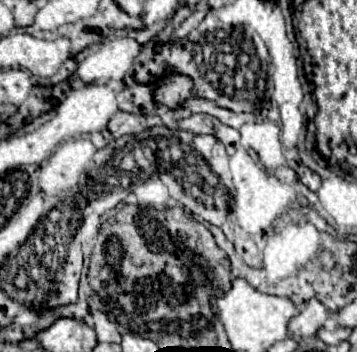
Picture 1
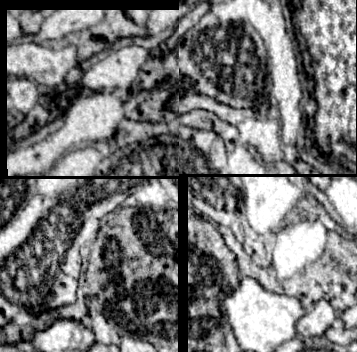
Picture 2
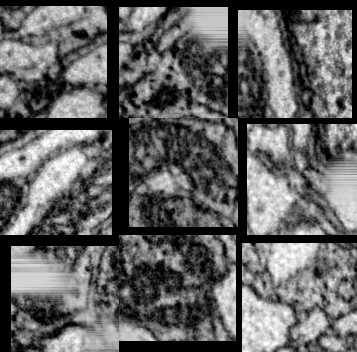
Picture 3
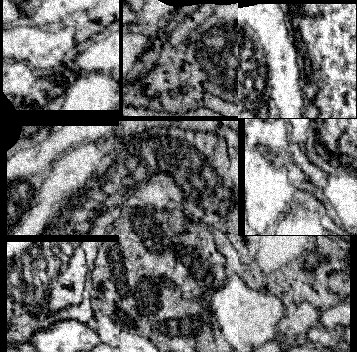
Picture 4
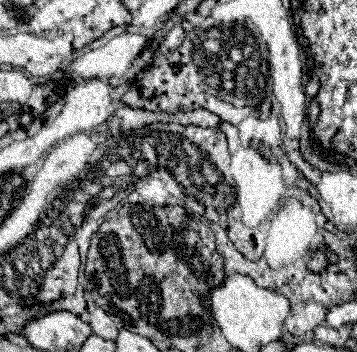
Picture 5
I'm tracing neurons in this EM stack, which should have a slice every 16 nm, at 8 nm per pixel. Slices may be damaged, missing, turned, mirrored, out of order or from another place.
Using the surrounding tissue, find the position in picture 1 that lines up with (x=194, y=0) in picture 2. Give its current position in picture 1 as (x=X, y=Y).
(x=195, y=3)

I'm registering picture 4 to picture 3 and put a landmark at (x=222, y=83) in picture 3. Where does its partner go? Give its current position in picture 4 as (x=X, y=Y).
(x=235, y=75)

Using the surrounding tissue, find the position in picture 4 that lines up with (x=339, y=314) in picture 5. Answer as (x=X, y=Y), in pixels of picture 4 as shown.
(x=331, y=315)

